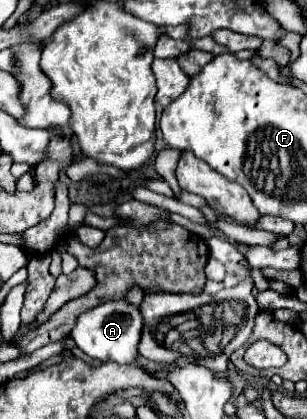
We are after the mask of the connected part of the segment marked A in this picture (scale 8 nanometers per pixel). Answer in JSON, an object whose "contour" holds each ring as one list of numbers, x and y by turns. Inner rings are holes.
{"contour":[[125,299,107,301,95,309,89,309,77,317,75,327,71,329,71,337,77,347,89,355,91,359,99,361,115,361,115,363,133,363,139,345,139,329,143,327,143,315,139,307,127,303]]}

